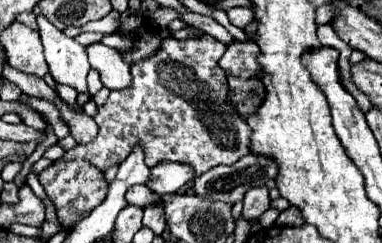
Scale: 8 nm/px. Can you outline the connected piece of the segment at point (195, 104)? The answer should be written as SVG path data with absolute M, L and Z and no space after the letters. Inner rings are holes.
M208 34L198 40L176 40L168 36L166 42L162 42L162 50L158 50L150 62L130 68L132 86L110 92L108 102L98 108L94 120L100 132L94 142L76 146L64 152L62 158L86 160L106 170L126 160L136 140L140 140L150 168L160 160L178 160L192 164L198 176L218 164L238 162L238 158L250 154L252 128L222 102L222 68L218 60L224 50L226 46ZM120 128L130 128L130 132L122 132Z

